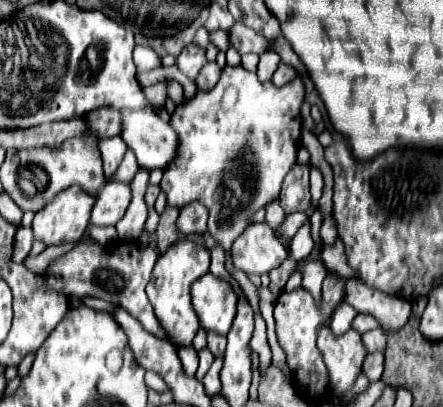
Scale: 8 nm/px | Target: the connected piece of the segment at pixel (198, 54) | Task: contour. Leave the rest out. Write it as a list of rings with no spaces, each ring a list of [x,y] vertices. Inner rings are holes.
[[[188,45],[188,49],[184,49],[178,57],[178,69],[188,75],[190,79],[196,79],[198,71],[206,65],[206,55],[204,49],[198,49],[194,45]]]

